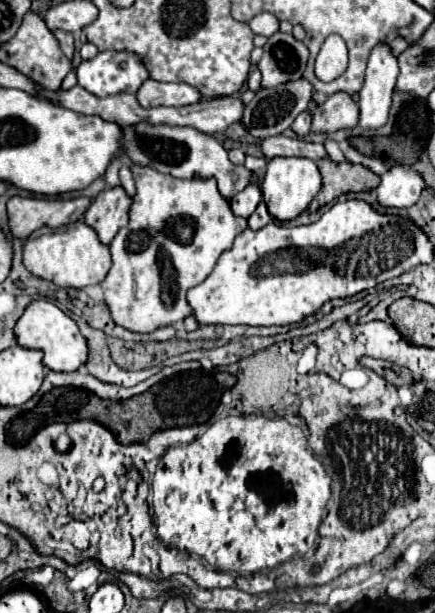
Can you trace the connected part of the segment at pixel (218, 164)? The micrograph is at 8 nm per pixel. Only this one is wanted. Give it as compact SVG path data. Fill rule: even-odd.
M137 123L123 127L123 153L127 153L135 163L153 167L161 173L179 177L179 179L215 179L221 195L231 199L249 185L249 175L245 167L233 165L227 159L227 151L211 135L205 135L193 127L169 127L169 125L145 125Z

